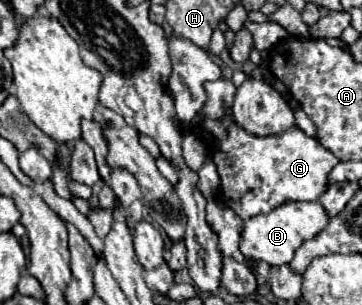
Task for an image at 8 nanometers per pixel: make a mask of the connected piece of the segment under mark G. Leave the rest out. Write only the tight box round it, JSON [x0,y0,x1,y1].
[213,123,339,219]

